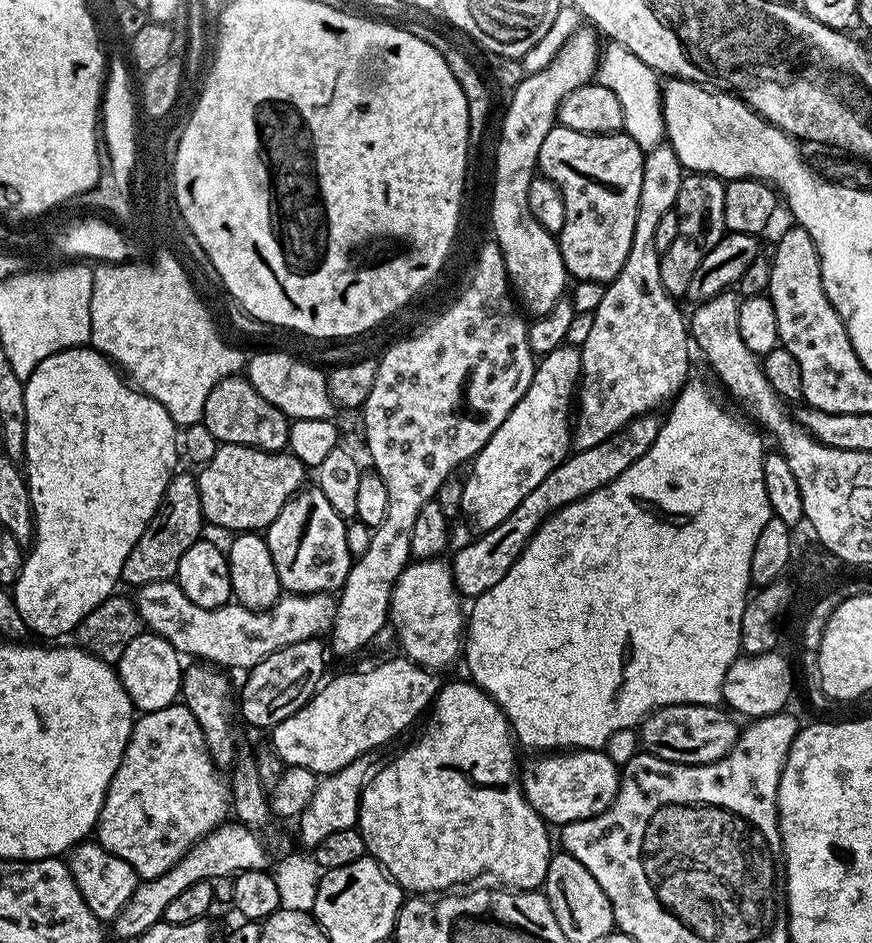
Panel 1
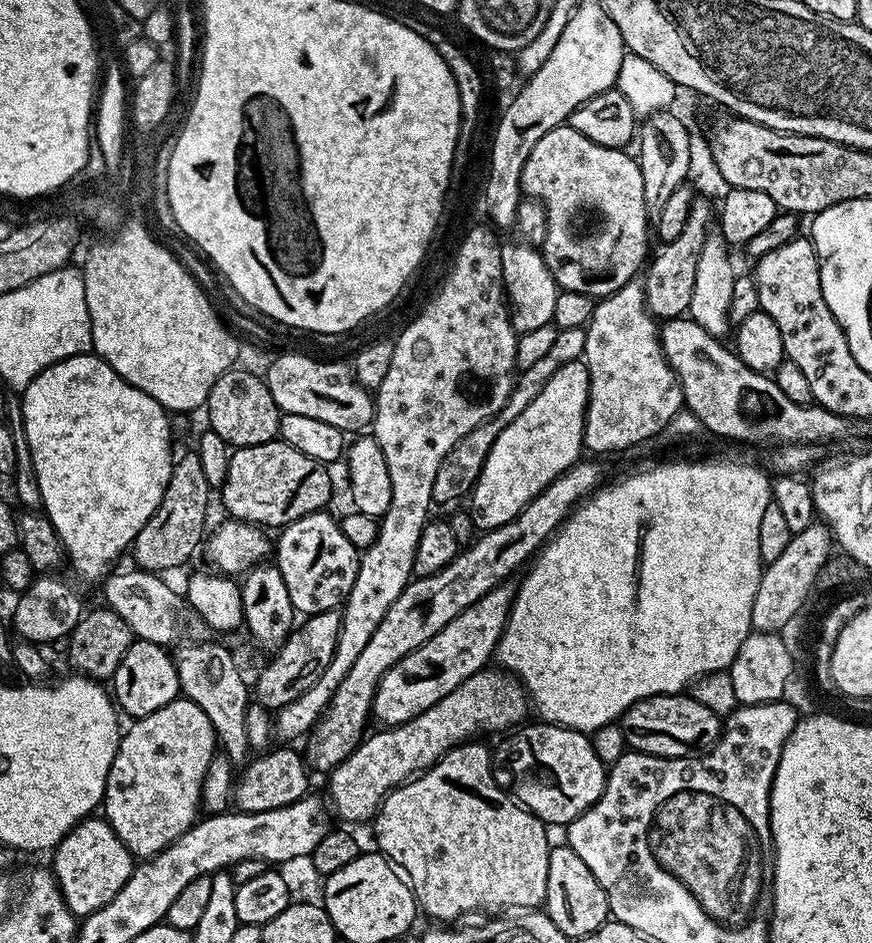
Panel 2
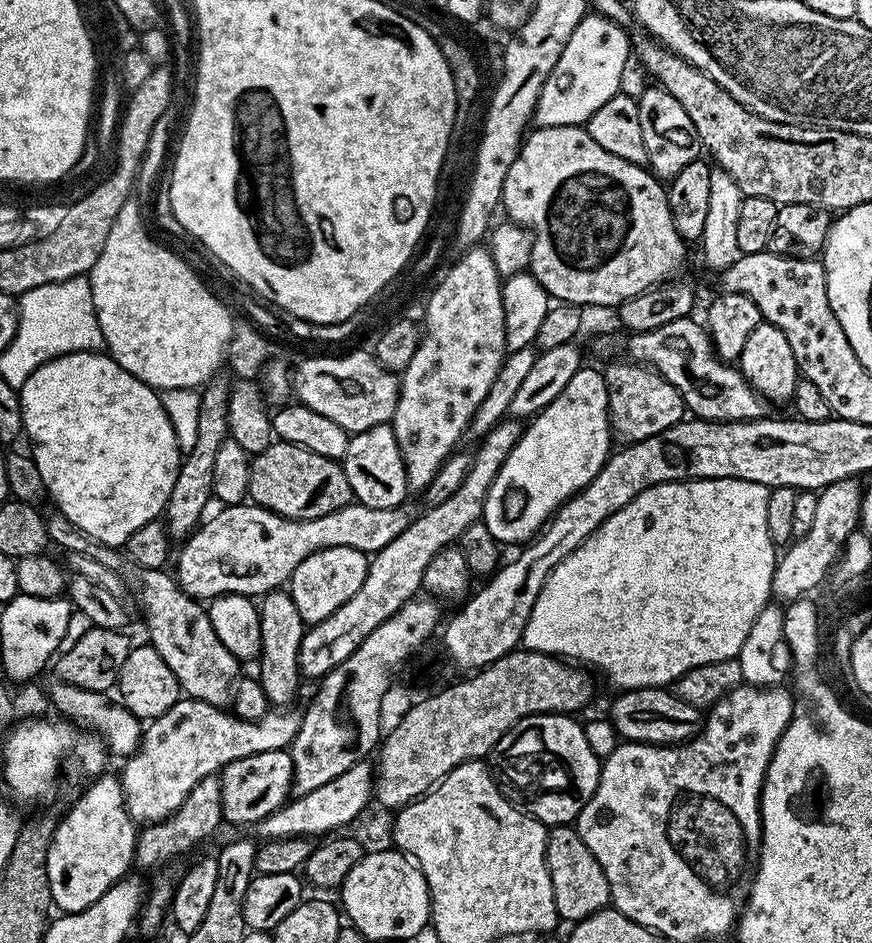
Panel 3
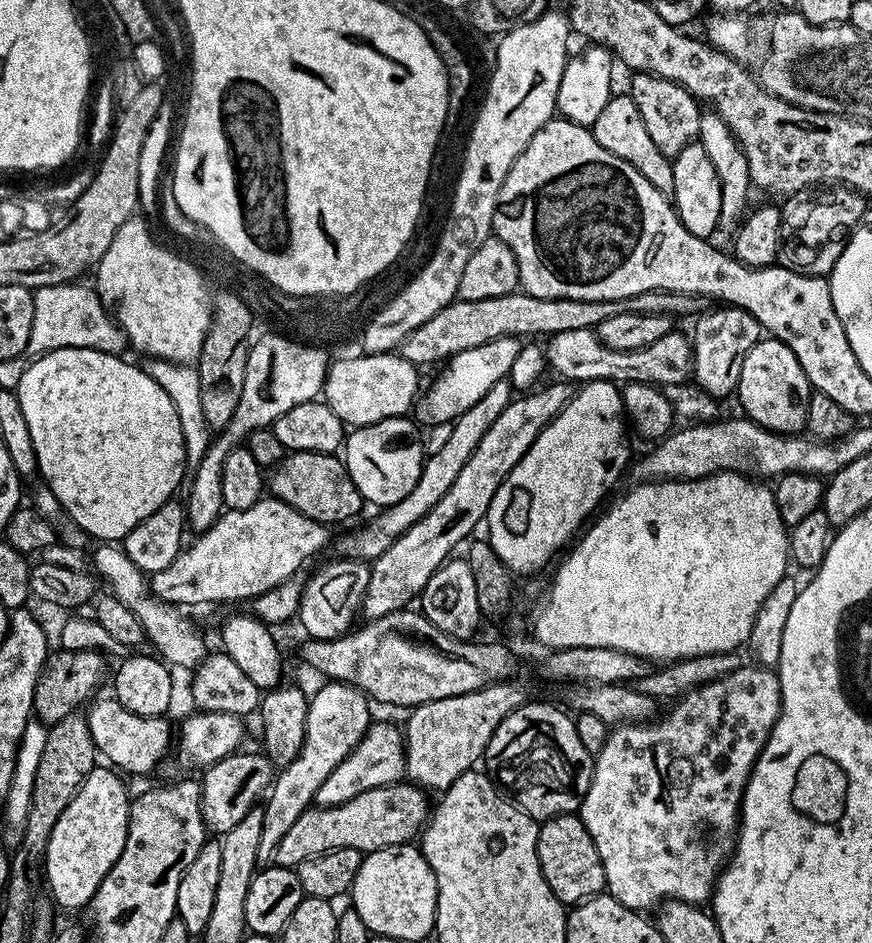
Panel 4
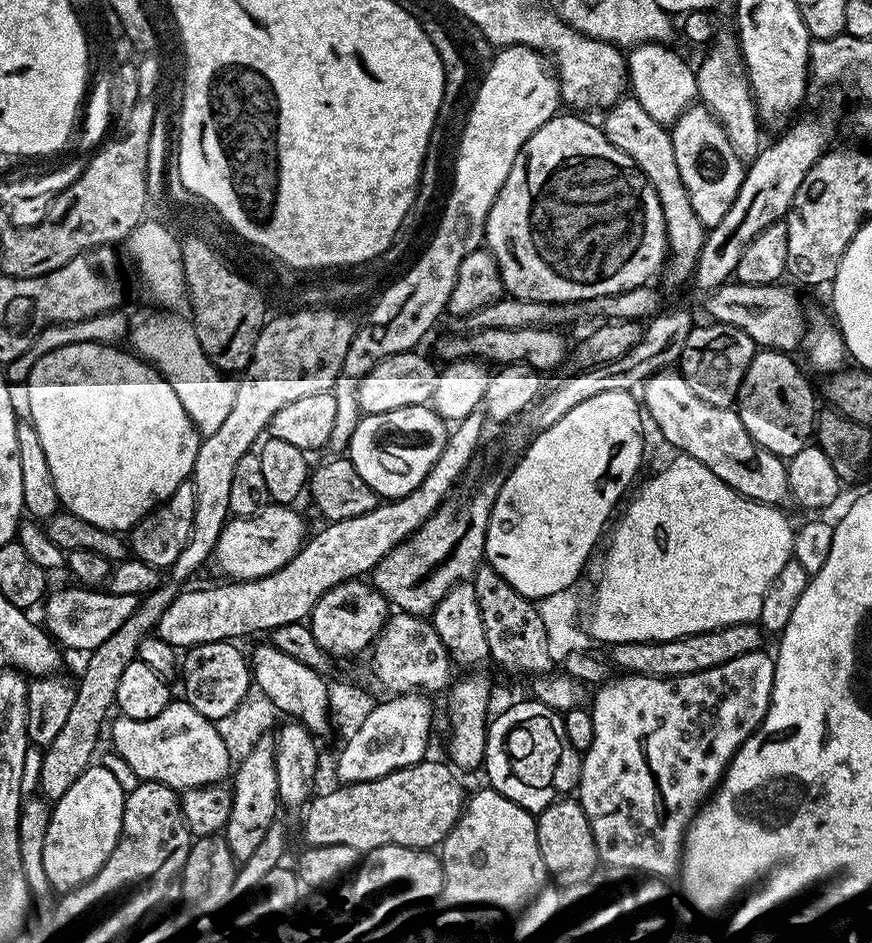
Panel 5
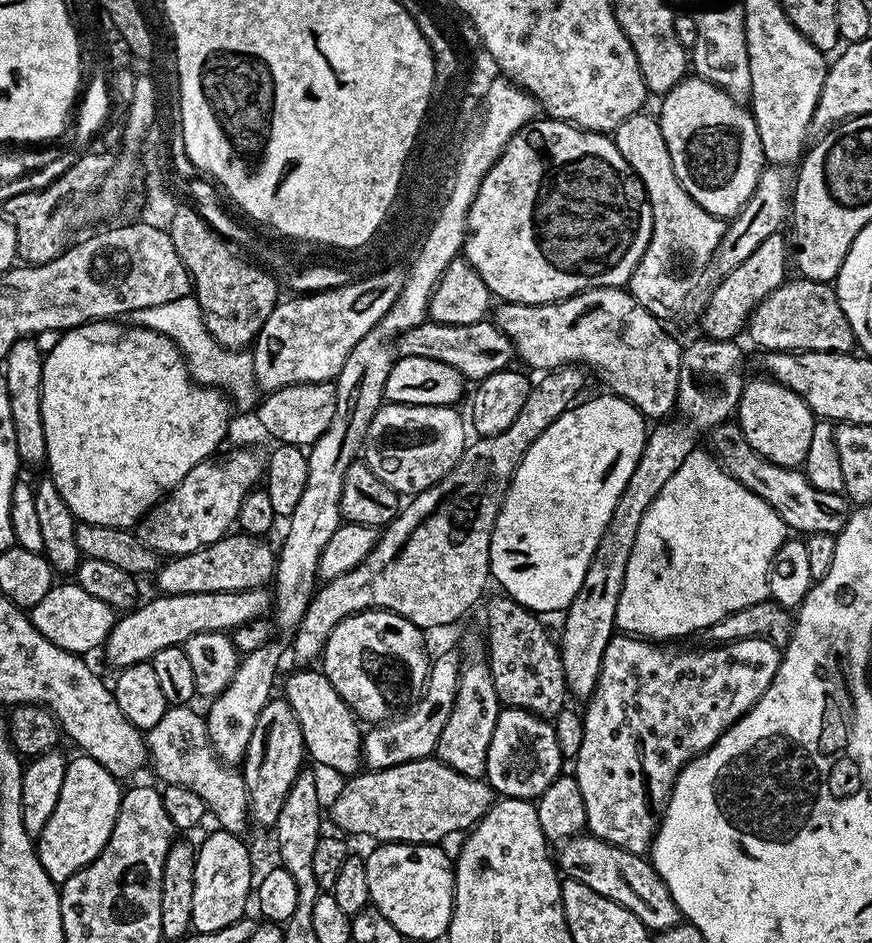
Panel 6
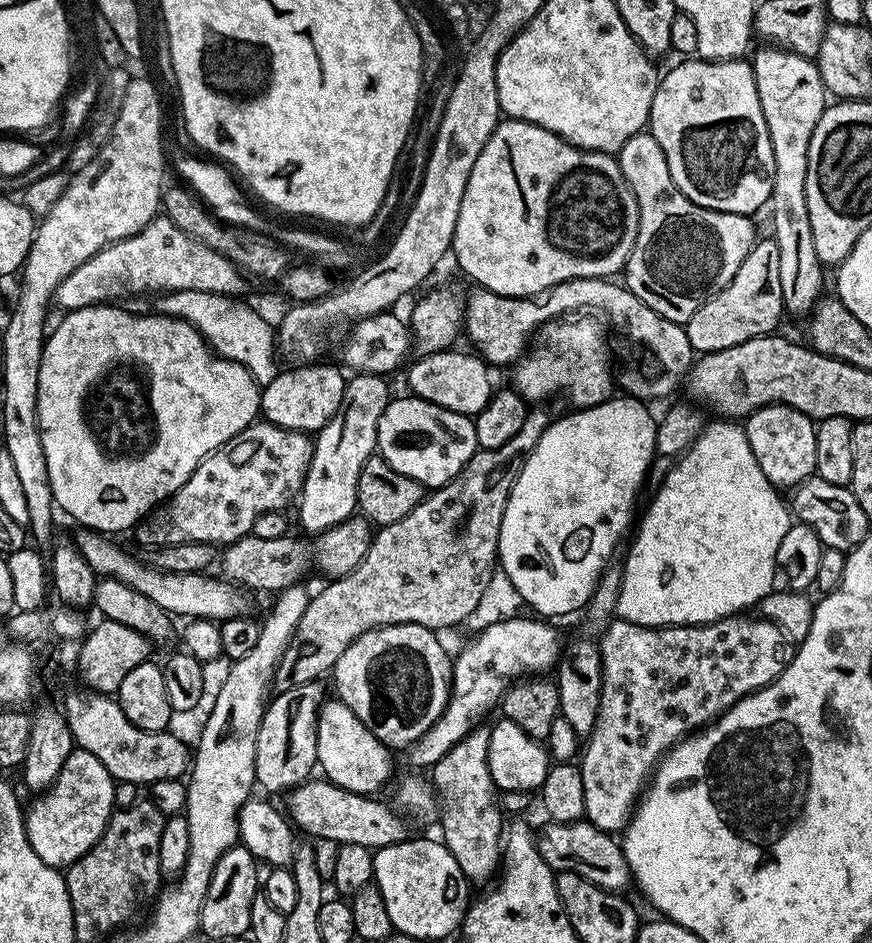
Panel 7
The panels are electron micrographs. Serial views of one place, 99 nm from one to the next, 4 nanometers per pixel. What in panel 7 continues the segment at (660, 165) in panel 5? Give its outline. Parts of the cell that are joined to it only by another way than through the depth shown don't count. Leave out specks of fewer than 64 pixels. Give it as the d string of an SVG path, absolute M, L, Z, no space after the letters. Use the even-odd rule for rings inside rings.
M651 131L639 132L618 153L620 169L638 202L638 234L634 238L634 250L630 250L630 258L626 265L626 286L654 314L666 318L675 324L687 325L688 319L716 292L720 292L738 274L738 266L750 254L750 250L758 239L752 216L715 212L709 208L698 206L678 190L674 178L670 178L670 170L666 166L666 154L662 154L662 146L652 137Z

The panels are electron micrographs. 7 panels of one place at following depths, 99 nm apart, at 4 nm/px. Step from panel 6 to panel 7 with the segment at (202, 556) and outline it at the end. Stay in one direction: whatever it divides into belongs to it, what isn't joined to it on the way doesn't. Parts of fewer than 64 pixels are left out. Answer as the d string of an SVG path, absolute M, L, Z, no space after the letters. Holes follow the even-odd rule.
M353 514L338 526L319 533L312 548L304 540L295 540L292 534L282 538L258 538L254 535L243 536L240 540L231 541L225 552L218 556L219 575L233 584L256 592L272 592L279 594L283 588L301 583L305 578L304 571L311 566L312 560L320 567L324 578L335 578L350 574L362 558L366 558L366 550L372 545L374 528L363 515Z

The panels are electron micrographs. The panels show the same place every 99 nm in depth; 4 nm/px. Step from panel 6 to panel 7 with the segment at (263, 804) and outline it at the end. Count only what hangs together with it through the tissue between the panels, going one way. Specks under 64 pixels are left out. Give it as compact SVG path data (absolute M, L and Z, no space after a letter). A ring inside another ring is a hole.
M323 683L283 689L269 699L258 730L256 783L268 792L287 793L313 775L316 763L316 714L326 699Z

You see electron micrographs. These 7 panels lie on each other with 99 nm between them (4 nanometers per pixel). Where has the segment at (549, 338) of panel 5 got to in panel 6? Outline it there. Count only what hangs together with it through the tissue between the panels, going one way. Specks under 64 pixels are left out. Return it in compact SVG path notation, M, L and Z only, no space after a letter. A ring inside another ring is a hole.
M488 318L466 326L450 326L427 319L401 334L394 348L400 356L434 358L434 362L446 362L446 366L454 366L468 382L479 382L490 378L490 374L498 374L509 367L516 356L516 348L510 338L506 338L500 327Z

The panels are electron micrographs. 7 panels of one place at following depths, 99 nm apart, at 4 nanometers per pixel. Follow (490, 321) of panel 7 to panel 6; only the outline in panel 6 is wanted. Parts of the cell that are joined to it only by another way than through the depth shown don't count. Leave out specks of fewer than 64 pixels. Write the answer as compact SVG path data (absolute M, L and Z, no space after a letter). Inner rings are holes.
M591 288L549 304L504 302L499 307L495 309L494 322L502 334L510 338L516 348L516 356L524 359L530 367L539 370L569 366L593 368L612 387L609 388L611 395L630 401L643 416L651 419L653 416L656 422L665 419L675 409L682 344L660 325L663 324L661 317L650 314L650 310L646 310L646 306L642 306L642 302L638 302L631 292L624 288Z

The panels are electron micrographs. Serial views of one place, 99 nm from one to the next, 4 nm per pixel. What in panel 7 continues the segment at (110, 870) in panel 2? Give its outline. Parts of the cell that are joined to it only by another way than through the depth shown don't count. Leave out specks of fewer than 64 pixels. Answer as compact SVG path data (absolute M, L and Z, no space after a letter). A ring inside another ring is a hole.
M83 750L72 751L55 782L43 794L37 795L32 805L27 805L24 829L34 854L38 854L38 858L42 858L42 862L46 862L52 868L61 870L67 870L78 858L82 858L82 854L86 854L86 850L90 850L106 830L114 805L117 803L116 788L117 781L112 779L106 766L102 766L102 762L94 758L94 754Z

